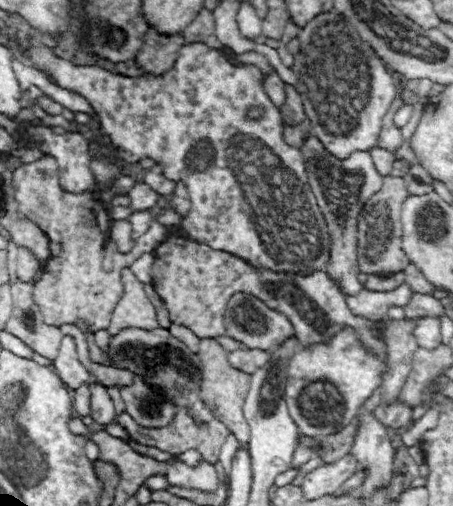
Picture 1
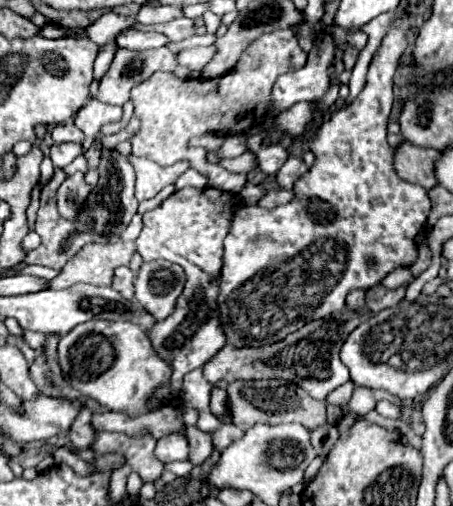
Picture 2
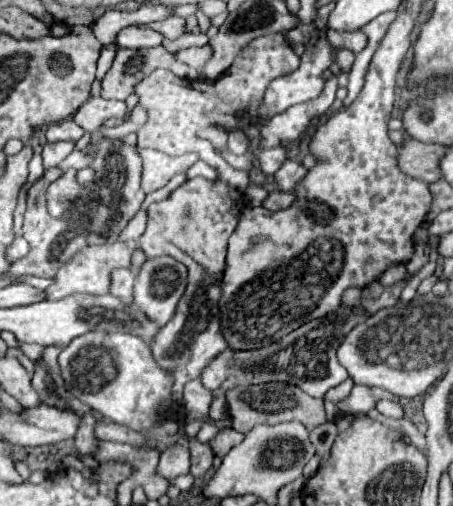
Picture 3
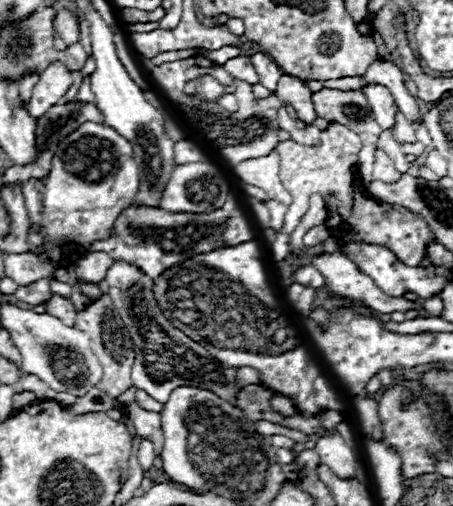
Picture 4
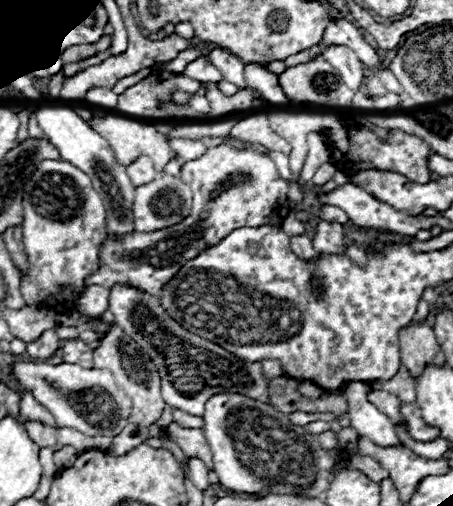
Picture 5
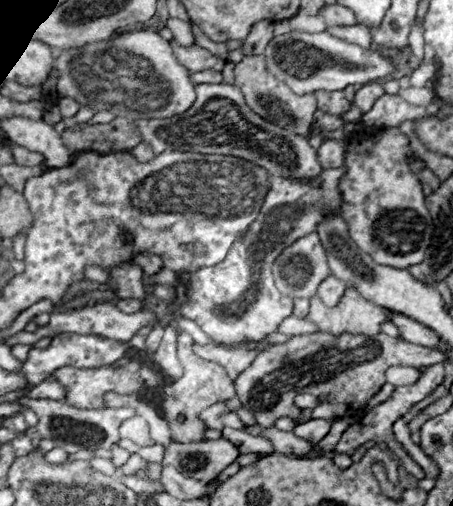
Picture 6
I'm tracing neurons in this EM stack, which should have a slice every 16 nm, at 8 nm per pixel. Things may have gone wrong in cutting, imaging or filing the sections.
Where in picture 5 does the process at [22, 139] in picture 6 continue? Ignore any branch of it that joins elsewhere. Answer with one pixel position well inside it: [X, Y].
[368, 422]

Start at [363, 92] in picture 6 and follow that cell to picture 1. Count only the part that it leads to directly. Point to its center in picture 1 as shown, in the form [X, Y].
[420, 304]

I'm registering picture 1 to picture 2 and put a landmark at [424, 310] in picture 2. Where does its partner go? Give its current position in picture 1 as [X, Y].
[310, 69]

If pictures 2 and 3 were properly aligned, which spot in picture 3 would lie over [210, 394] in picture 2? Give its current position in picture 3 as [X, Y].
[210, 403]

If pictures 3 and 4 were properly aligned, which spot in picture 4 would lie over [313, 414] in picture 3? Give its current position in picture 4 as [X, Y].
[115, 383]

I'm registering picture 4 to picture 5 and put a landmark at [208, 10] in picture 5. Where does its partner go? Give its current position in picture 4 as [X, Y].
[263, 15]

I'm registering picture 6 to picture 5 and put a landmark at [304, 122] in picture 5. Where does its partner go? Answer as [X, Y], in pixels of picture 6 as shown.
[190, 382]

